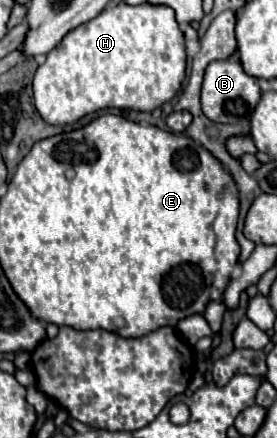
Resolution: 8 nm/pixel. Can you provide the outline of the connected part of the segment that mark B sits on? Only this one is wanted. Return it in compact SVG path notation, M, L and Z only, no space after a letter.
M212 61L206 67L204 73L204 83L202 83L202 93L200 93L200 103L202 103L202 113L214 121L214 123L246 123L250 115L254 113L254 107L260 99L260 87L258 79L250 77L244 73L240 63L232 61Z

